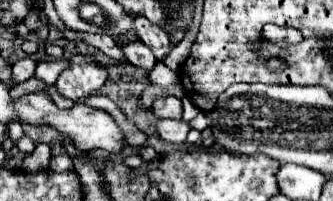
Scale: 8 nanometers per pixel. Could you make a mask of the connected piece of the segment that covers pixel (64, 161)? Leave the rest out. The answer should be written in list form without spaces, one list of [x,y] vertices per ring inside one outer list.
[[[67,154],[52,157],[50,160],[50,169],[58,173],[73,170],[73,162]]]

